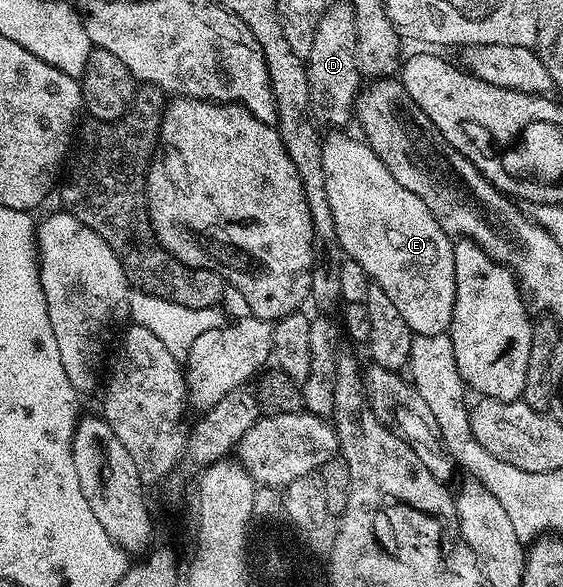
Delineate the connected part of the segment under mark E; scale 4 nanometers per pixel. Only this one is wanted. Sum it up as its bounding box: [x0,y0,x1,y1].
[321,132,455,336]

